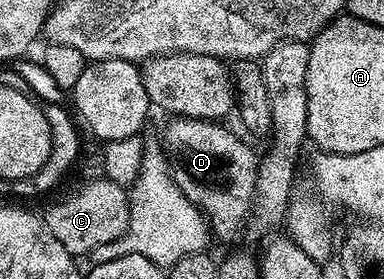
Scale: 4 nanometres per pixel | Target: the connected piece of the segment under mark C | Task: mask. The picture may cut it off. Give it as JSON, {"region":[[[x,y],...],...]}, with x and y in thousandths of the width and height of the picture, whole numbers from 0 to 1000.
{"region":[[[260,642],[237,649],[219,677],[198,685],[188,706],[154,720],[125,763],[117,789],[128,828],[138,828],[138,857],[169,885],[190,914],[234,914],[253,885],[273,871],[294,871],[331,821],[336,799],[336,692],[328,674],[292,649]]]}

